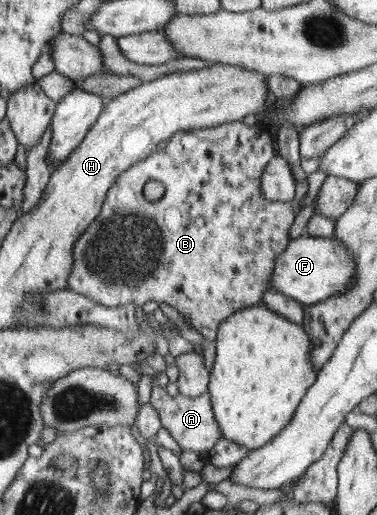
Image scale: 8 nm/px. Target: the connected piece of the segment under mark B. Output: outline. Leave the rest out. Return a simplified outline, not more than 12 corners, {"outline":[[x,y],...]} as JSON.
{"outline":[[235,121],[130,166],[67,289],[205,340],[262,303],[294,201]]}

